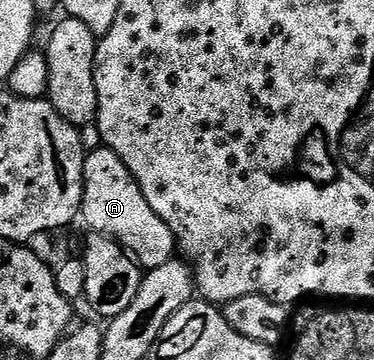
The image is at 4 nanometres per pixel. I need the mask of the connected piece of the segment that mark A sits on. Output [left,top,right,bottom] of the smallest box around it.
[82,145,177,272]

